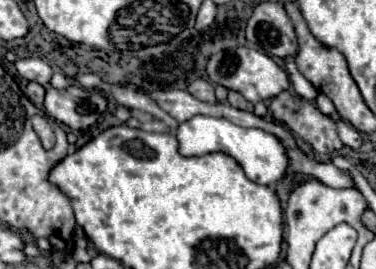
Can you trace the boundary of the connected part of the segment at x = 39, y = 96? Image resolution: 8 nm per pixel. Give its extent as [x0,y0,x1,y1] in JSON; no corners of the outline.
[27,82,45,108]

